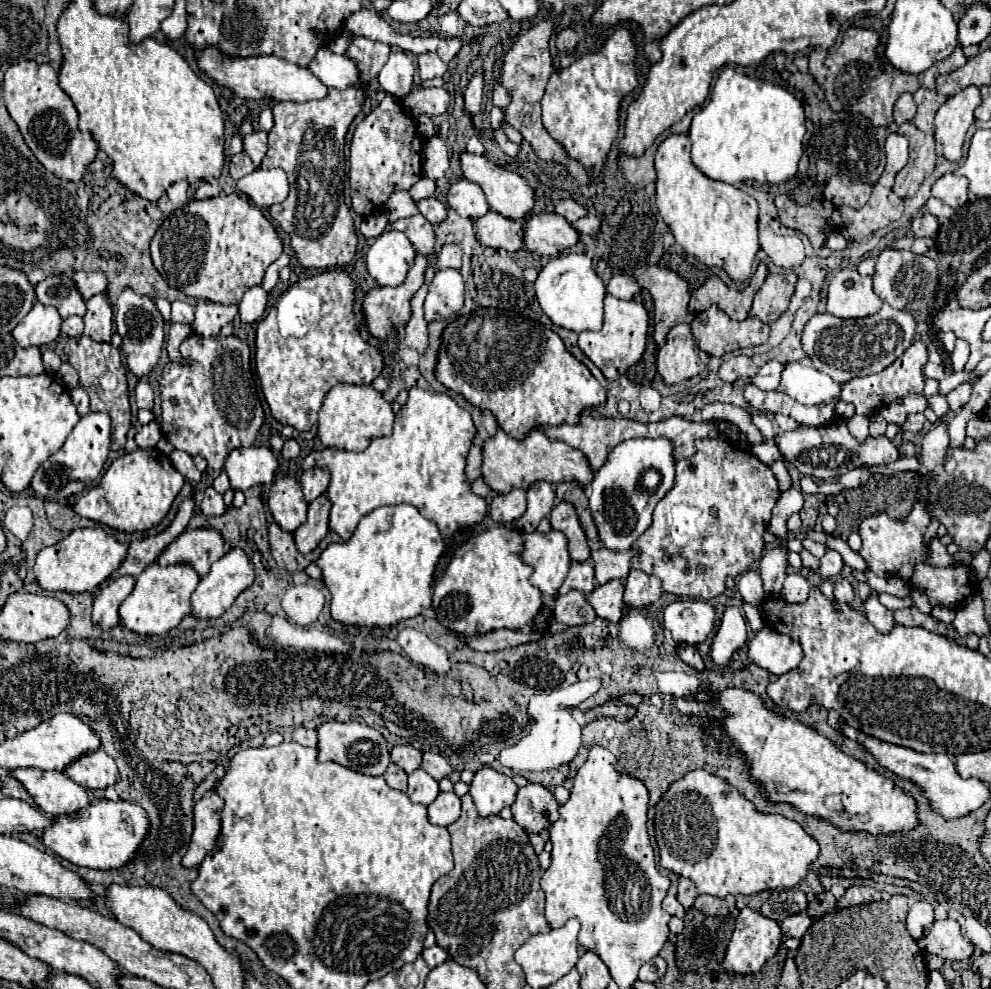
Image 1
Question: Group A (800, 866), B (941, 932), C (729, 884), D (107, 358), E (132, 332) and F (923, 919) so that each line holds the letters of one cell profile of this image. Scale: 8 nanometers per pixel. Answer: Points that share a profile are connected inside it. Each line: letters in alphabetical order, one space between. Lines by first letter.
A C
B
D
E
F

